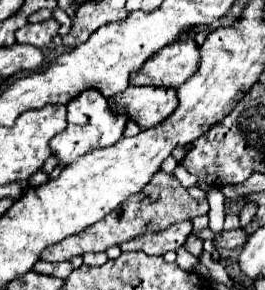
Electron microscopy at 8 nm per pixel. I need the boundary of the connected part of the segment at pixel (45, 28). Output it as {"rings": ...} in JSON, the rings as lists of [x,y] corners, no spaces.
{"rings":[[[50,17],[44,23],[28,23],[26,27],[16,31],[16,41],[18,43],[26,43],[26,45],[34,45],[34,47],[48,47],[52,43],[52,39],[58,35],[60,25],[56,23],[54,17]]]}

